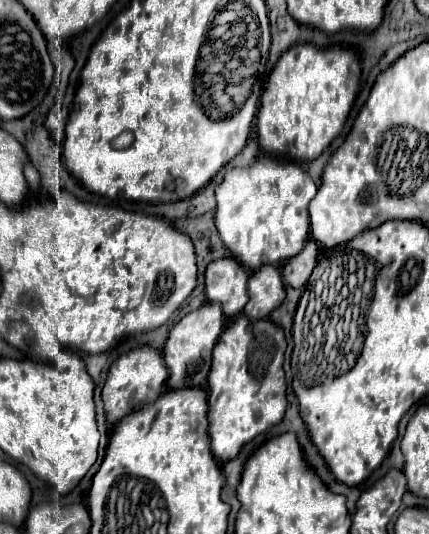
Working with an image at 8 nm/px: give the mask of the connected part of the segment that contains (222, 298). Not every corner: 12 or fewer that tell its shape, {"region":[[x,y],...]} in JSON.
{"region":[[234,258],[206,270],[206,296],[224,316],[246,304],[248,272]]}

